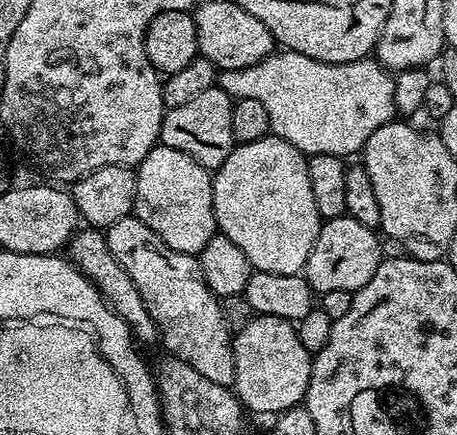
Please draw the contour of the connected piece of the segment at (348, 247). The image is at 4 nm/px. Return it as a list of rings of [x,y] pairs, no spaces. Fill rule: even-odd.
[[[347,214],[335,216],[333,220],[324,220],[318,238],[310,250],[310,258],[304,264],[303,275],[307,276],[313,293],[351,294],[366,286],[366,282],[374,278],[374,270],[378,270],[382,259],[379,239],[381,240],[381,237],[373,229],[362,226],[362,222],[350,218]]]

